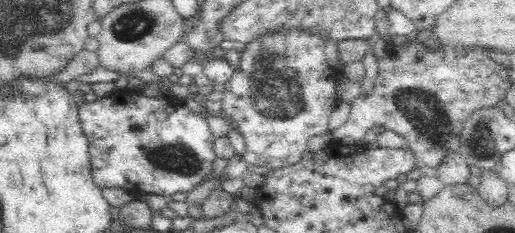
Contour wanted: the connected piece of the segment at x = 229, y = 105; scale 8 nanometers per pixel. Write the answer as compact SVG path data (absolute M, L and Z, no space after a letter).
M299 31L288 32L287 34L282 32L274 34L273 36L268 36L267 38L259 39L259 41L251 41L251 43L245 44L245 48L240 53L239 67L234 70L230 81L224 84L225 90L222 92L223 99L221 102L222 109L233 119L233 121L235 121L238 130L244 138L245 151L242 156L246 163L251 163L251 165L265 165L269 169L295 165L295 163L302 160L301 155L307 150L307 141L311 137L330 131L328 129L329 116L331 115L331 111L335 109L335 106L337 106L340 101L340 97L337 95L336 91L336 81L340 76L340 72L331 68L327 63L324 47L325 42L319 38L319 36L308 35Z

